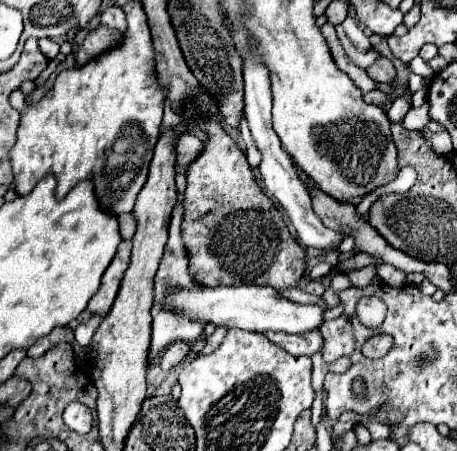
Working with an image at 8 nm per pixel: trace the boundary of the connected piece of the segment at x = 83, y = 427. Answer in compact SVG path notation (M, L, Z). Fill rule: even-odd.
M71 402L67 404L65 412L63 412L63 420L71 430L77 430L79 434L87 434L91 430L91 410L81 404L81 402Z

